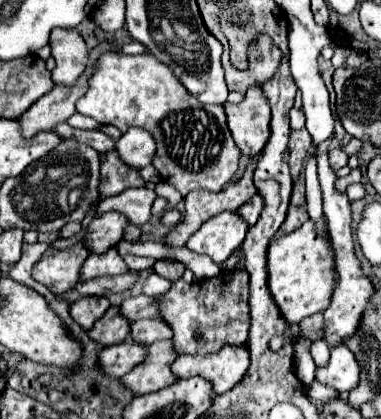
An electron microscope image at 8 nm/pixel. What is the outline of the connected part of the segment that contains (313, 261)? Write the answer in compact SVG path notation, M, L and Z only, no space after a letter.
M307 220L295 232L277 238L267 248L267 284L281 316L287 324L299 324L303 318L323 312L335 288L335 262L329 244L315 234L315 222Z

